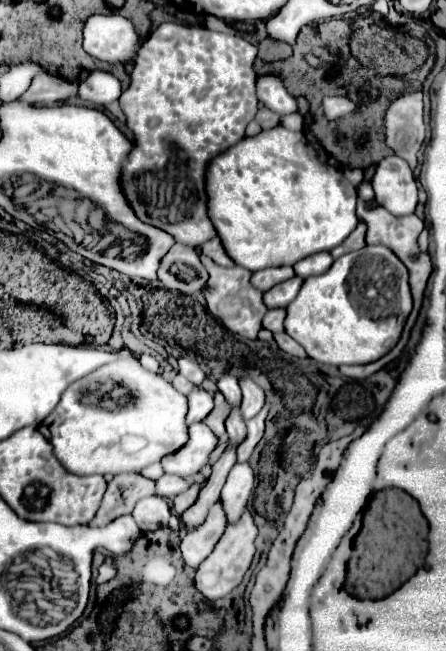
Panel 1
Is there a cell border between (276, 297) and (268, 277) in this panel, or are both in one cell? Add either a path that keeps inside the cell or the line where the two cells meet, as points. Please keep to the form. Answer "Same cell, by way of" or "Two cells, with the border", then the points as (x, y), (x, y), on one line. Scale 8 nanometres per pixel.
Two cells, with the border (263, 292), (268, 291), (274, 285), (282, 283), (282, 281), (287, 281), (290, 277), (295, 277), (297, 274)

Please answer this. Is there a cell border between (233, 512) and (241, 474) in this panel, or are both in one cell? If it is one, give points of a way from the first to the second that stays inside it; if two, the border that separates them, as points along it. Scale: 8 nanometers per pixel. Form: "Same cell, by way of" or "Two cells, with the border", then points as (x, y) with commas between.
Same cell, by way of (232, 507)

